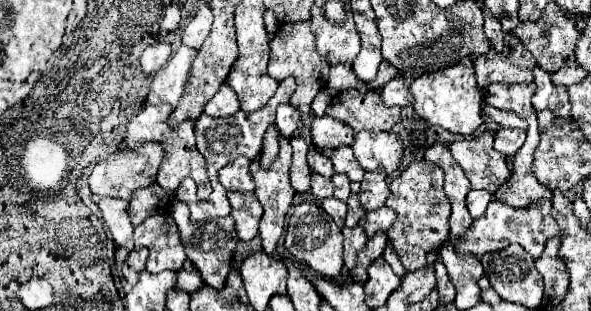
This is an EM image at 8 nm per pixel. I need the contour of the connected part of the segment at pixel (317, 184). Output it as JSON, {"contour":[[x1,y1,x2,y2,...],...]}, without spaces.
{"contour":[[312,174,312,184,310,184,310,192,314,198,322,200,334,194,334,184,330,178,324,178,320,174]]}

